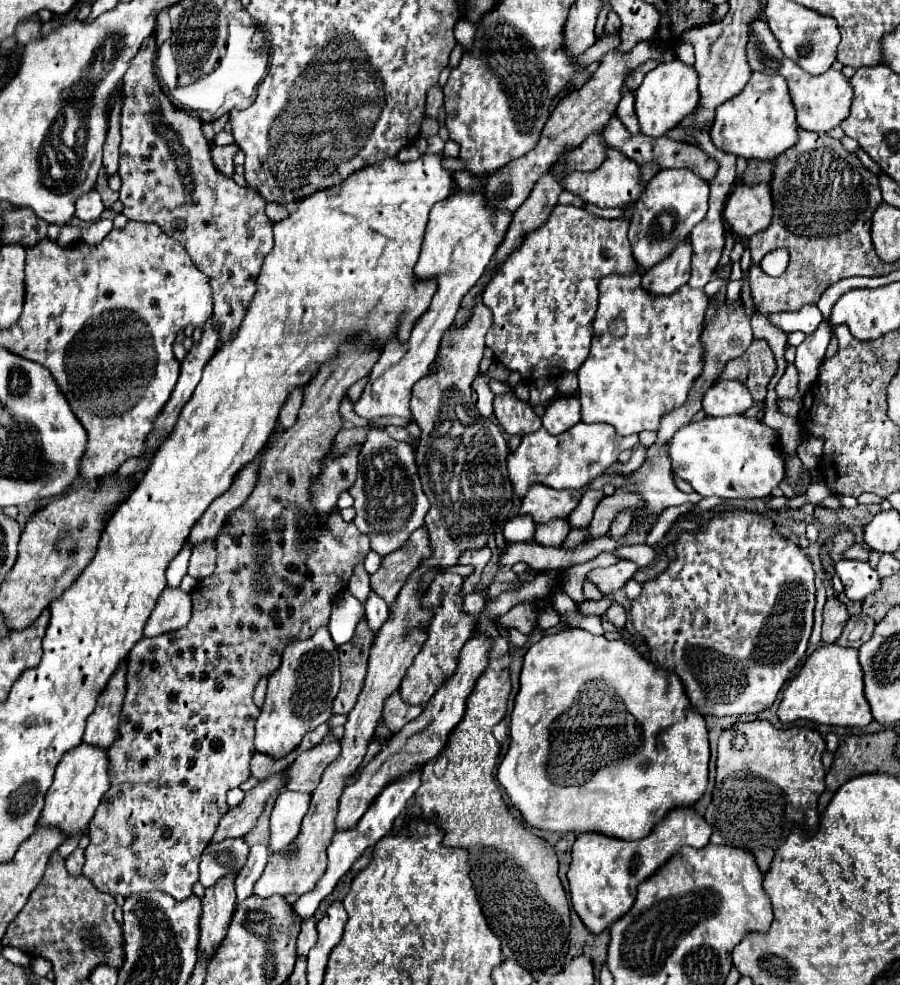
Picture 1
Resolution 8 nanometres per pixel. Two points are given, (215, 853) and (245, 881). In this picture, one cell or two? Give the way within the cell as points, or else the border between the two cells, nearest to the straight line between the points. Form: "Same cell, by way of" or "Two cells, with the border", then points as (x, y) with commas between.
Two cells, with the border (236, 875), (239, 875), (239, 873), (242, 871), (242, 868), (246, 865), (246, 860), (251, 848)

